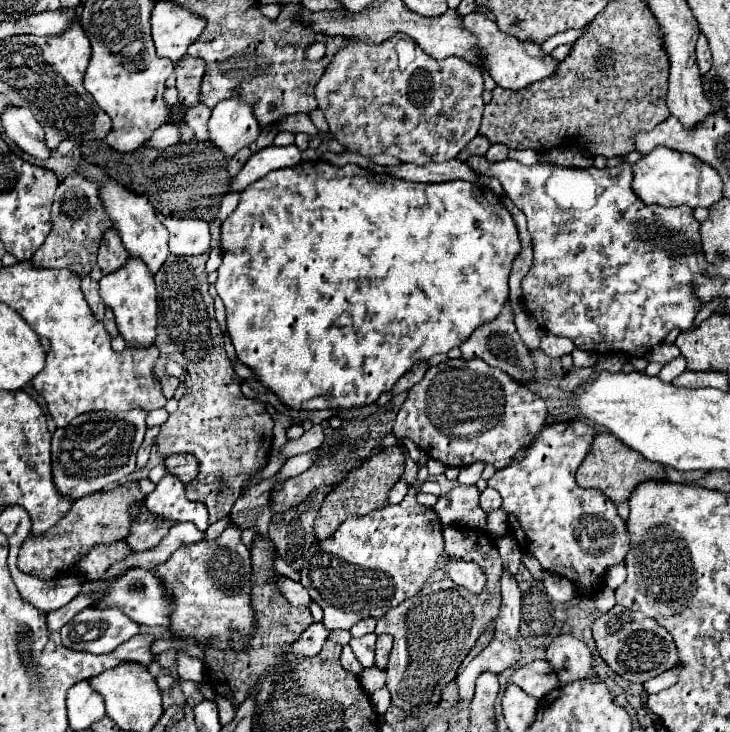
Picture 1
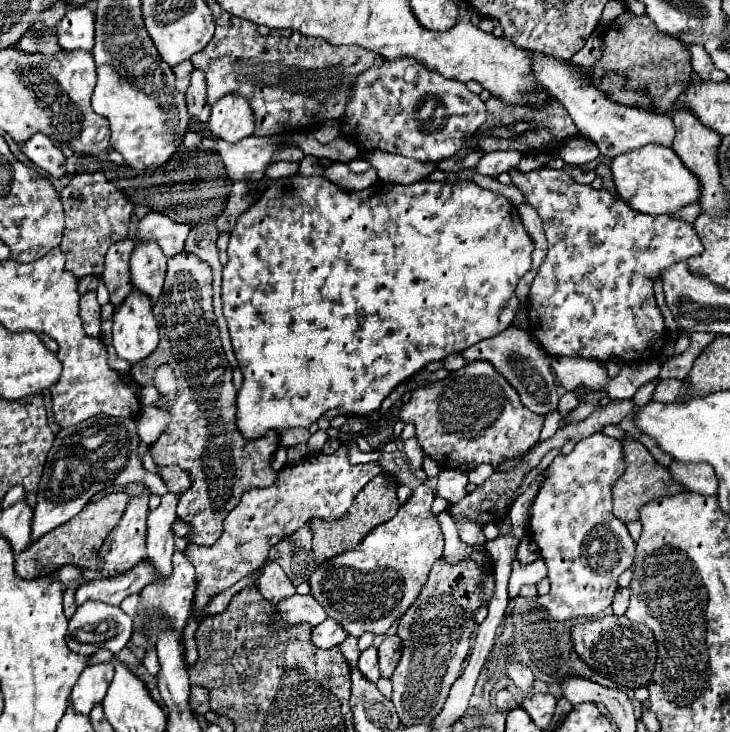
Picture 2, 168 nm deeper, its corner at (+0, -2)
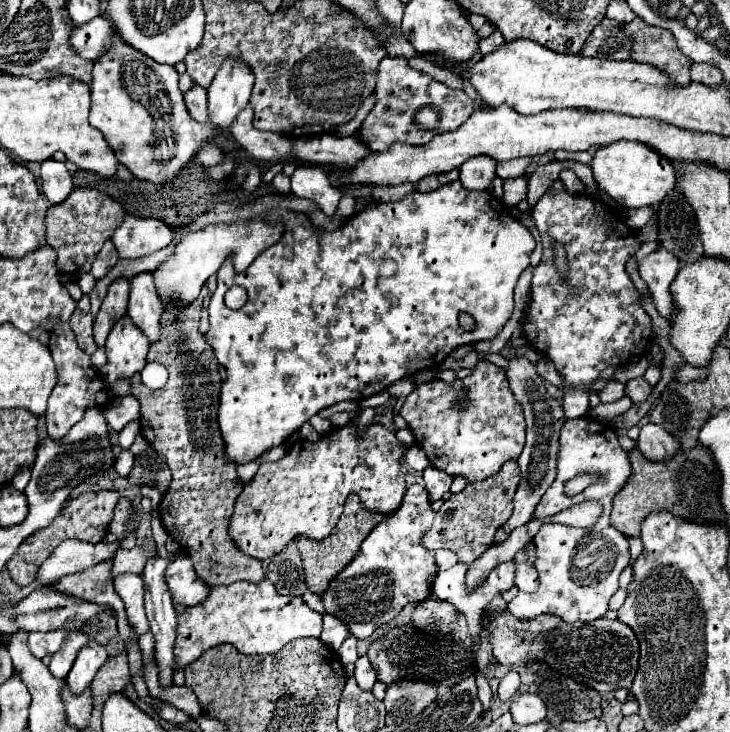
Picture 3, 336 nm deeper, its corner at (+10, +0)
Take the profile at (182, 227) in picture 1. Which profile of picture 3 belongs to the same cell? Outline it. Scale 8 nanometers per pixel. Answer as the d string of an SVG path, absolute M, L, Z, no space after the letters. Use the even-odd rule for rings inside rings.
M128 215L112 235L120 259L138 259L164 249L172 241L172 229L158 219Z

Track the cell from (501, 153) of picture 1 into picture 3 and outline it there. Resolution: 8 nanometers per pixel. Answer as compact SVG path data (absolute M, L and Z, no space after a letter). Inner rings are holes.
M486 155L468 159L460 167L460 183L464 185L464 189L470 191L488 189L494 177L496 177L496 163L494 159L486 159Z

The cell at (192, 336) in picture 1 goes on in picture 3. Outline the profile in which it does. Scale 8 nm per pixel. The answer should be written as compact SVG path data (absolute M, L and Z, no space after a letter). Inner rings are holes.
M208 287L202 289L200 297L192 307L182 311L182 315L164 307L162 339L150 347L148 361L162 363L168 369L168 383L162 389L152 391L142 385L140 377L134 377L130 379L130 385L132 395L142 405L142 435L160 455L166 457L172 471L172 483L160 501L160 519L164 529L180 545L182 553L190 557L198 577L208 585L230 585L236 581L256 583L264 579L260 561L244 555L228 533L234 503L244 485L236 475L236 465L226 463L216 417L222 379L210 345L204 335L198 333L206 293Z

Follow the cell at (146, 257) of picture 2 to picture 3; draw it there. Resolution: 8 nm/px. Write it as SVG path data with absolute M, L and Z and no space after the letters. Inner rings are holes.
M140 273L130 279L130 305L128 317L132 323L146 335L148 343L154 345L162 339L160 333L160 317L162 317L162 301L156 295L154 281L150 273Z

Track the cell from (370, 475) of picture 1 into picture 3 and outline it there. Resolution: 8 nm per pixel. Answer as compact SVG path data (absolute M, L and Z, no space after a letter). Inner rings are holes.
M350 495L346 499L346 505L344 505L344 513L336 525L336 529L332 531L330 537L322 539L322 541L312 541L312 539L306 539L306 537L298 537L298 551L300 551L300 557L302 557L302 565L304 565L304 577L306 577L306 585L308 585L308 591L316 593L316 595L322 595L330 581L334 579L334 575L338 575L358 553L362 541L370 535L370 531L384 519L384 515L378 515L378 513L370 513L362 507L362 501L358 499L358 495Z

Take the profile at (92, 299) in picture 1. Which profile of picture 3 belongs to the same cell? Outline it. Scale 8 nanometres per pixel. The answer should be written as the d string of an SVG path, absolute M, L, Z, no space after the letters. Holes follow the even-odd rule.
M82 295L82 299L78 301L76 311L72 313L68 325L76 335L78 347L88 355L92 355L98 349L98 347L94 347L94 339L92 339L92 321L94 319L90 313L90 299L88 299L88 295Z

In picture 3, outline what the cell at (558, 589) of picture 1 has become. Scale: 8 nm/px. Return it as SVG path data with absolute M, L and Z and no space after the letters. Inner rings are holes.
M520 549L518 555L514 555L514 563L516 563L516 581L514 581L516 587L520 591L534 591L534 587L538 587L538 573L528 561L528 551Z

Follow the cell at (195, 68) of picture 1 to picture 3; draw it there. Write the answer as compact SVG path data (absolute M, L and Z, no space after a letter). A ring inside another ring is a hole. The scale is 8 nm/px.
M196 85L192 87L188 93L184 93L184 101L188 107L188 113L192 115L192 119L206 123L208 121L208 101L206 101L206 89Z

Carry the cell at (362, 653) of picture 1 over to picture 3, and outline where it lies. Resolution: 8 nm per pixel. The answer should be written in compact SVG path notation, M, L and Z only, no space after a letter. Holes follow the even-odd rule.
M366 655L356 661L356 673L354 673L354 677L356 677L358 685L362 687L362 691L372 691L372 685L376 683L376 671L370 665L370 661L368 661Z

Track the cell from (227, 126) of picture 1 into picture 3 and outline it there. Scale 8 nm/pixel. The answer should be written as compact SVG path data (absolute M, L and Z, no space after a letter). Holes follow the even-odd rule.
M228 57L208 87L210 121L226 129L236 119L238 111L250 101L252 85L252 69L246 63L238 63Z

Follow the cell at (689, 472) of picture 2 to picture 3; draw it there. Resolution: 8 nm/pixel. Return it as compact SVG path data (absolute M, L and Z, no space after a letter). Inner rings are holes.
M648 423L640 429L640 437L636 443L642 455L652 461L670 459L680 447L670 433L666 433L660 425L654 425L654 423Z

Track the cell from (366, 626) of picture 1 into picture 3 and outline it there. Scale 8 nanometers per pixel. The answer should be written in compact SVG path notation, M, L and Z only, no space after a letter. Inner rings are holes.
M352 635L340 645L338 655L340 655L340 661L342 661L344 665L348 665L348 663L356 663L356 659L358 659L358 653L356 653L356 639L354 639Z

